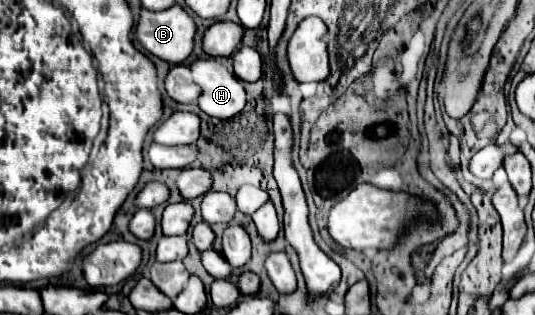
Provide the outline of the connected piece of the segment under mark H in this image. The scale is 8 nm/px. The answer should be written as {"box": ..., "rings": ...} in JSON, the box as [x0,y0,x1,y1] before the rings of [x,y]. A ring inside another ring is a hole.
{"box":[189,59,245,119],"rings":[[[197,59],[189,69],[193,81],[201,87],[197,105],[203,113],[217,119],[231,119],[245,107],[245,89],[227,67],[215,59]]]}

